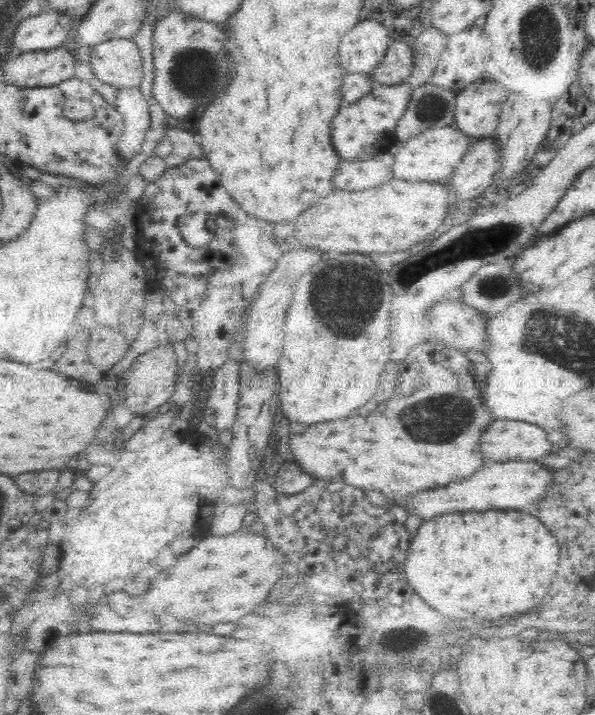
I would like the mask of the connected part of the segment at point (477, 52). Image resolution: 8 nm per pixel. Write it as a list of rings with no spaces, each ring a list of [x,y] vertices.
[[[472,24],[447,38],[439,63],[431,73],[430,80],[434,84],[459,91],[486,74],[481,24]]]

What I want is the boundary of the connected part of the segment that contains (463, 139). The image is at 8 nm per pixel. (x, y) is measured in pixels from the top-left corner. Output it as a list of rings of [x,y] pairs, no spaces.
[[[455,124],[429,128],[405,139],[394,149],[392,177],[407,181],[446,183],[474,142],[475,140],[464,134]]]

